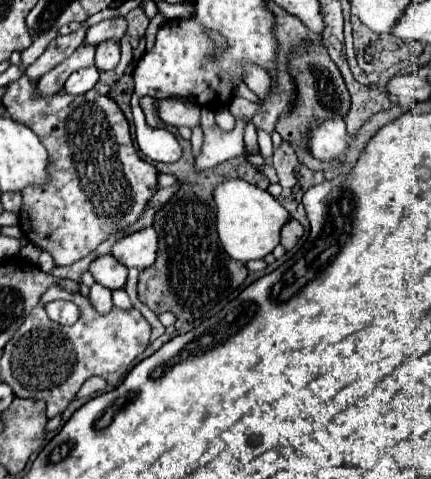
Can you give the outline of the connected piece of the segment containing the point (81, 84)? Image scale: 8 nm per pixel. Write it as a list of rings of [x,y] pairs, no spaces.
[[[92,66],[92,68],[84,68],[84,70],[78,70],[74,72],[66,84],[64,84],[64,92],[66,94],[84,94],[84,92],[90,92],[94,88],[94,84],[98,82],[98,76],[100,72]]]

